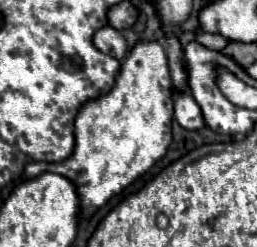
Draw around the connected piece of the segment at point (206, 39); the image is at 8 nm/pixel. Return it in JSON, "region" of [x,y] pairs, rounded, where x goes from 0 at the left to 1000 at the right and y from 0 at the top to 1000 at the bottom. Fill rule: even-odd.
{"region":[[[770,130],[763,170],[786,178],[794,194],[817,194],[817,202],[864,202],[887,178],[879,154],[864,154],[848,138],[802,138],[802,130]]]}

